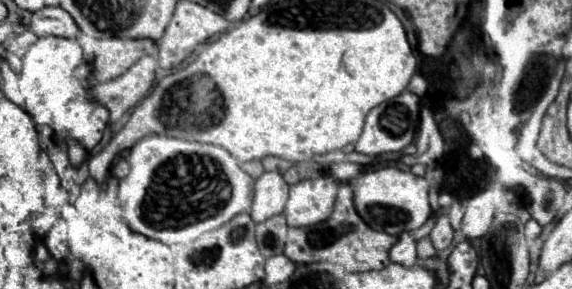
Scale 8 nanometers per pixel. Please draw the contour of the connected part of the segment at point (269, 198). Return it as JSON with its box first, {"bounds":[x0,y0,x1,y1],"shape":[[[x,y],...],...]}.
{"bounds":[250,171,288,223],"shape":[[[268,171],[256,179],[254,203],[250,209],[250,217],[254,223],[262,223],[274,215],[284,211],[288,201],[288,183],[278,171]]]}

